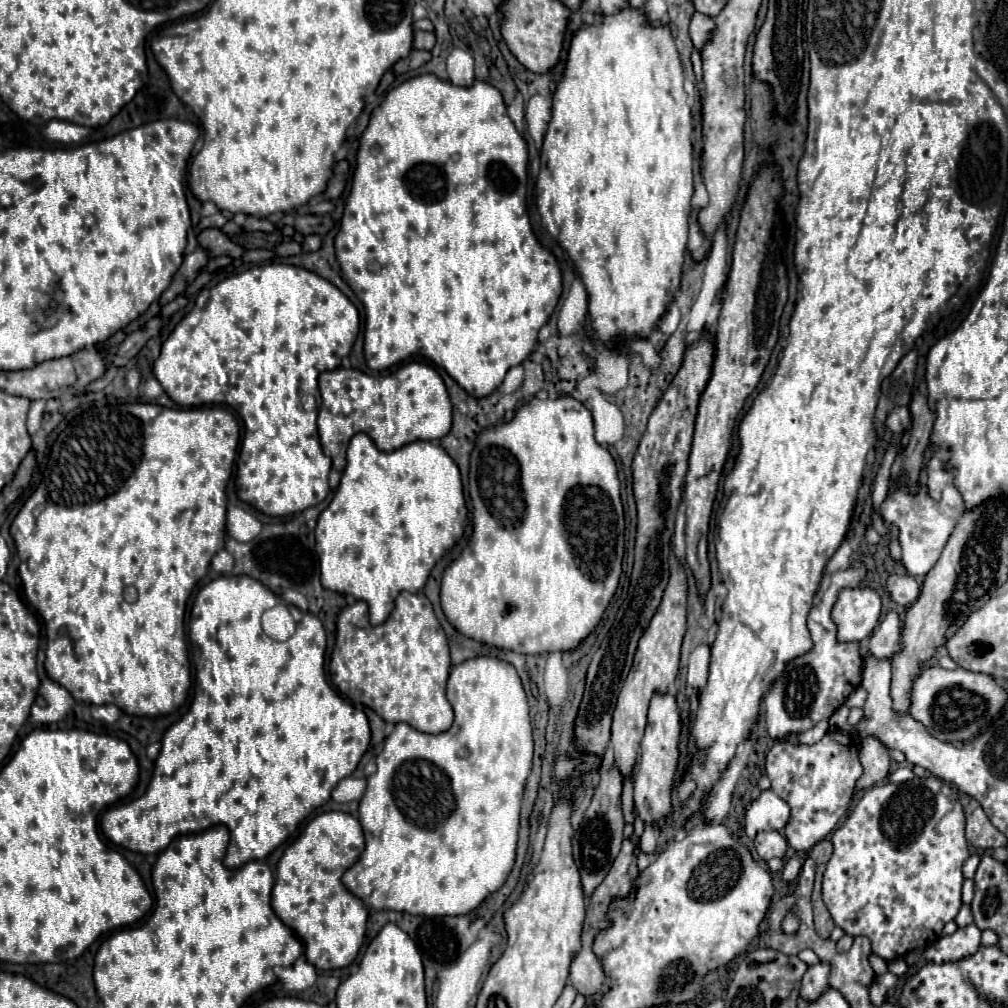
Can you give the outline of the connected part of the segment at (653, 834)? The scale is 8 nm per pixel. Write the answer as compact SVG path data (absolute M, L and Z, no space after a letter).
M645 824L645 832L639 840L639 846L641 846L641 852L645 854L653 854L655 848L657 848L657 830L653 826L647 826Z

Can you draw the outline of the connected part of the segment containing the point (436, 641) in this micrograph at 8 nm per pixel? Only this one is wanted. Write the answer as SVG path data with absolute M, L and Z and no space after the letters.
M401 592L385 624L367 624L367 604L355 602L337 618L337 642L329 662L331 682L353 704L375 710L385 722L407 722L427 734L447 732L453 708L445 698L451 656L445 632L423 592Z

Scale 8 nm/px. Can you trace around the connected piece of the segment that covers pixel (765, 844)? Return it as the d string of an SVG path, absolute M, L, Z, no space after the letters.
M759 832L755 838L755 850L757 854L769 862L771 858L783 858L785 850L787 850L787 840L781 832Z

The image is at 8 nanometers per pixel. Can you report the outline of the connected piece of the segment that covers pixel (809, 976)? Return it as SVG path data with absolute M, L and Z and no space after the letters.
M819 962L815 966L809 966L805 976L803 976L801 996L807 998L807 1000L815 1000L827 988L829 970L831 970L831 966L827 962Z

